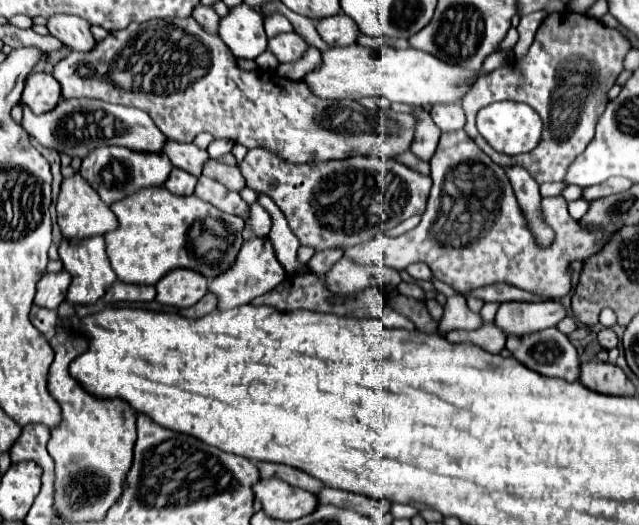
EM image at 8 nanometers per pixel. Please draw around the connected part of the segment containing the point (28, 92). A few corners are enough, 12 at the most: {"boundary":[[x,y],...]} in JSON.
{"boundary":[[31,73],[21,103],[51,111],[61,97],[51,73]]}

